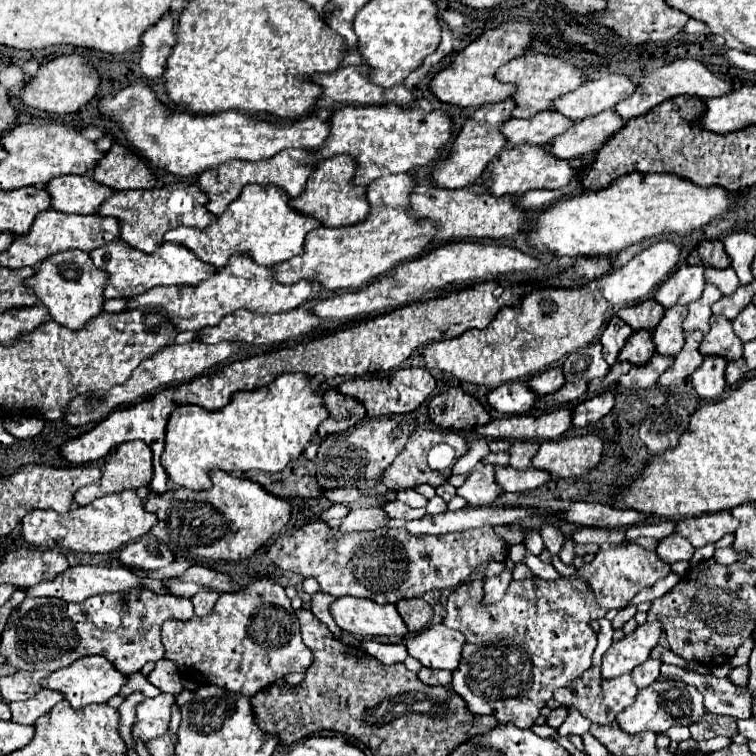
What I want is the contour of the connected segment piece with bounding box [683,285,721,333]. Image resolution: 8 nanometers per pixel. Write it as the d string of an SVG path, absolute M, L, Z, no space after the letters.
M705 285L705 291L703 295L689 303L687 309L689 309L689 315L683 323L683 329L685 333L691 333L691 331L701 331L701 333L707 333L709 331L709 317L711 317L711 305L721 297L721 291L713 285Z

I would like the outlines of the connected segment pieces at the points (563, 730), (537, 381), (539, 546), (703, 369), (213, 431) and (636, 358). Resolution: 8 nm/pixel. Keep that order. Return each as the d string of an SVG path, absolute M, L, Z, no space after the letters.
M569 707L569 717L563 721L563 725L559 727L559 737L569 737L569 735L573 735L573 733L587 733L587 729L589 729L589 719L587 717L583 717L577 709L571 709Z
M553 367L553 369L545 371L545 373L539 373L539 375L535 375L535 377L531 377L531 379L527 381L527 385L529 385L529 387L533 389L533 393L537 393L537 395L555 393L563 383L565 383L565 379L563 379L563 373L561 373L559 367Z
M533 529L533 531L524 539L523 543L527 549L536 556L539 556L541 552L546 549L537 529Z
M705 357L701 367L693 373L693 387L703 399L717 399L725 389L725 367L723 357Z
M285 373L261 389L237 391L231 403L217 411L205 411L197 405L177 407L167 423L161 465L169 479L185 489L209 489L209 473L213 469L227 473L245 473L251 469L279 473L303 455L305 445L327 417L329 413L321 397L309 387L307 375Z
M635 331L619 353L617 361L629 361L631 365L645 365L655 355L655 345L647 331Z

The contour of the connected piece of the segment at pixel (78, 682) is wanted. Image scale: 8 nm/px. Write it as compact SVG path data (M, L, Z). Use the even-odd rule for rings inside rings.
M91 655L91 657L81 657L73 665L59 669L51 673L47 679L41 681L43 687L47 689L57 689L65 695L65 699L73 705L73 709L83 709L85 705L91 703L105 703L113 695L119 693L119 689L127 683L127 675L121 673L107 657L103 655Z

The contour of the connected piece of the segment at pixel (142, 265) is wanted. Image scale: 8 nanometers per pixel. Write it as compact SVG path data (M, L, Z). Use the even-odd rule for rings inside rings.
M115 241L113 245L103 245L89 255L99 269L109 273L109 283L105 287L107 299L137 297L157 285L195 285L197 281L205 281L205 277L213 277L215 269L215 265L205 265L205 261L197 261L197 257L189 253L189 249L175 243L163 243L161 249L157 249L155 253L141 253L139 249L133 249L123 241Z

